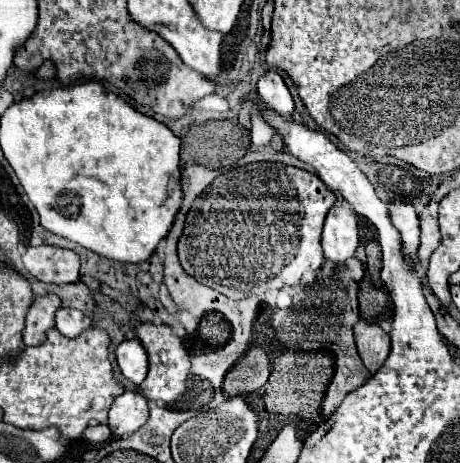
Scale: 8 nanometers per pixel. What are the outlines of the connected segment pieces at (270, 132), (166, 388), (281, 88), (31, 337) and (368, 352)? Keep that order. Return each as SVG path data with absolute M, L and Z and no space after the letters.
M252 113L252 117L254 117L254 121L252 121L252 131L250 131L251 143L256 147L264 147L270 143L270 139L276 133L274 133L274 129L270 129L270 125L260 121L260 117L256 113Z
M140 323L136 329L136 339L148 353L148 375L140 385L140 393L152 401L176 401L186 391L186 377L190 371L190 357L182 345L182 341L172 333L168 325L154 325L154 323Z
M268 71L264 77L260 77L258 95L260 95L262 103L272 107L276 113L286 115L286 117L292 115L294 101L292 101L292 95L278 71Z
M54 293L36 297L26 315L24 343L26 345L42 345L46 341L46 331L54 327L54 315L60 307L60 297Z
M364 319L354 323L354 337L358 353L370 373L384 363L390 351L390 335L376 323L366 323Z

